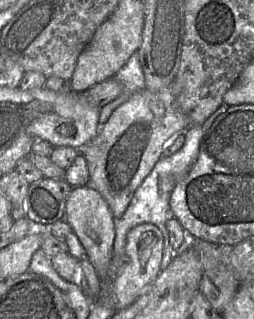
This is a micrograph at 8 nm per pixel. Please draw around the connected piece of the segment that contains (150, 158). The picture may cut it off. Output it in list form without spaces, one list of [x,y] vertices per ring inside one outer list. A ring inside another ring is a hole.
[[[172,85],[158,92],[144,88],[117,107],[95,139],[79,150],[87,161],[90,186],[105,199],[115,218],[124,214],[135,191],[162,157],[165,145],[190,124],[176,107]]]

